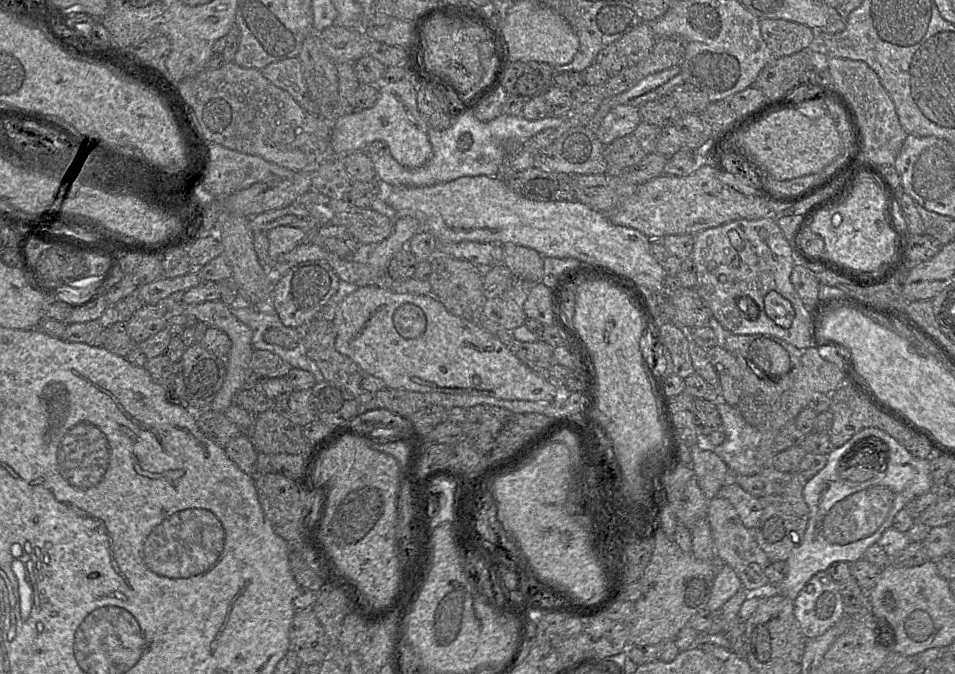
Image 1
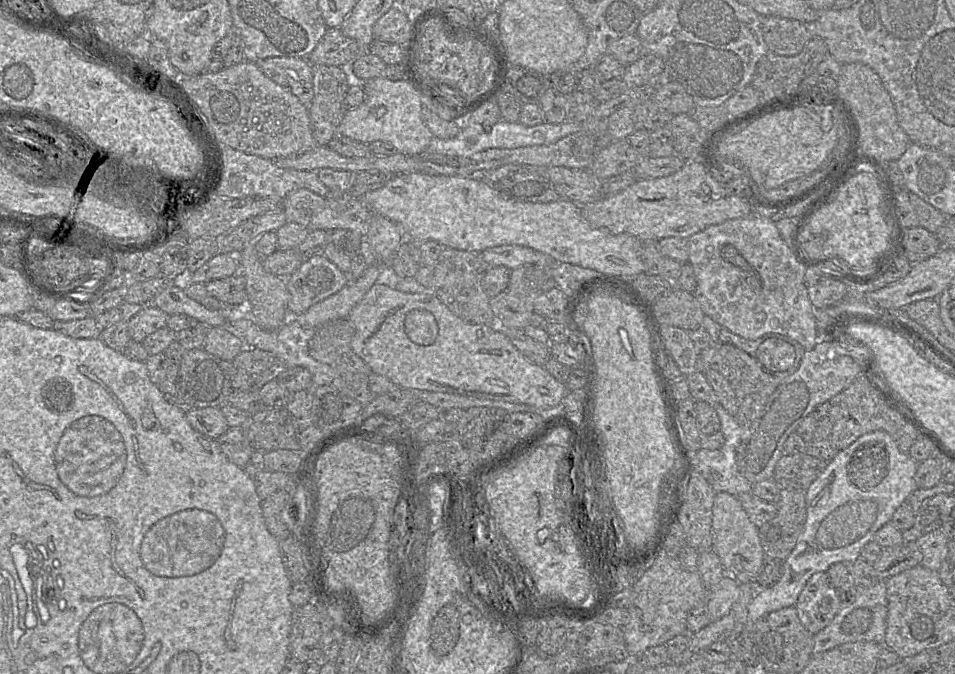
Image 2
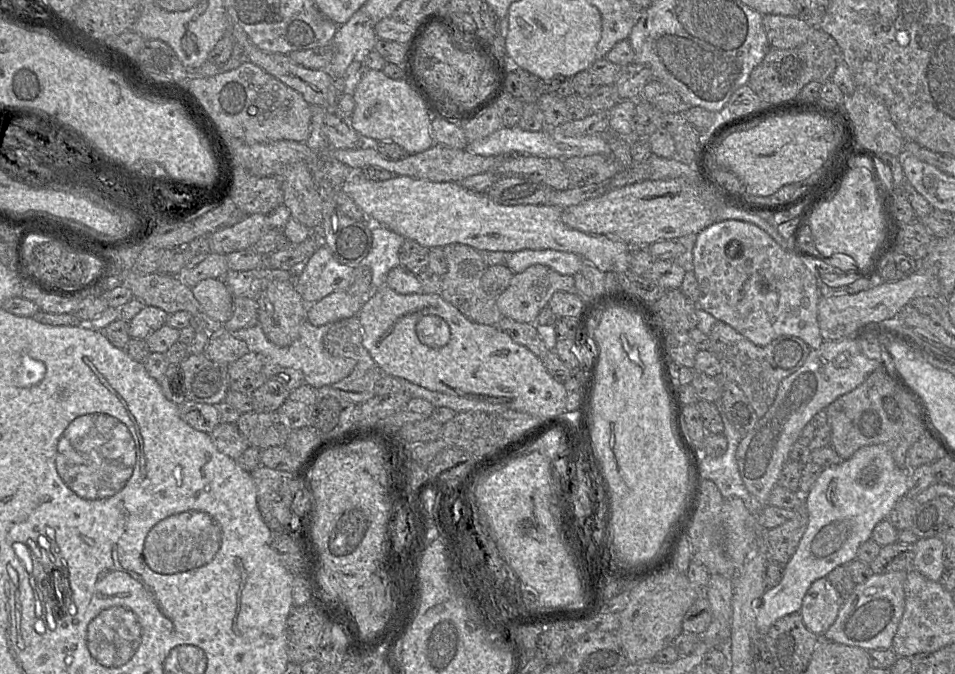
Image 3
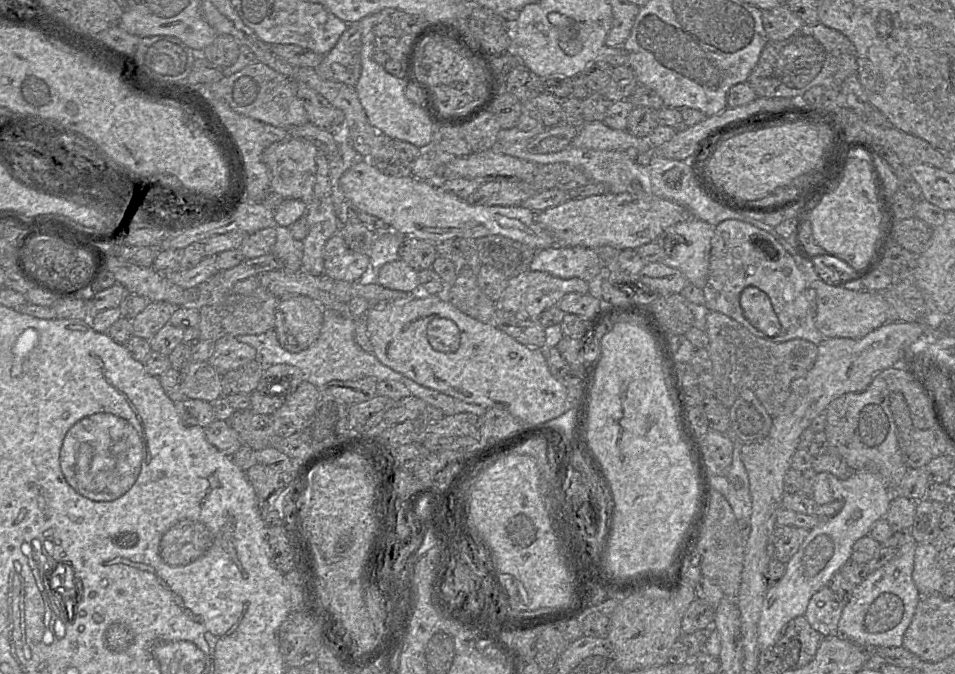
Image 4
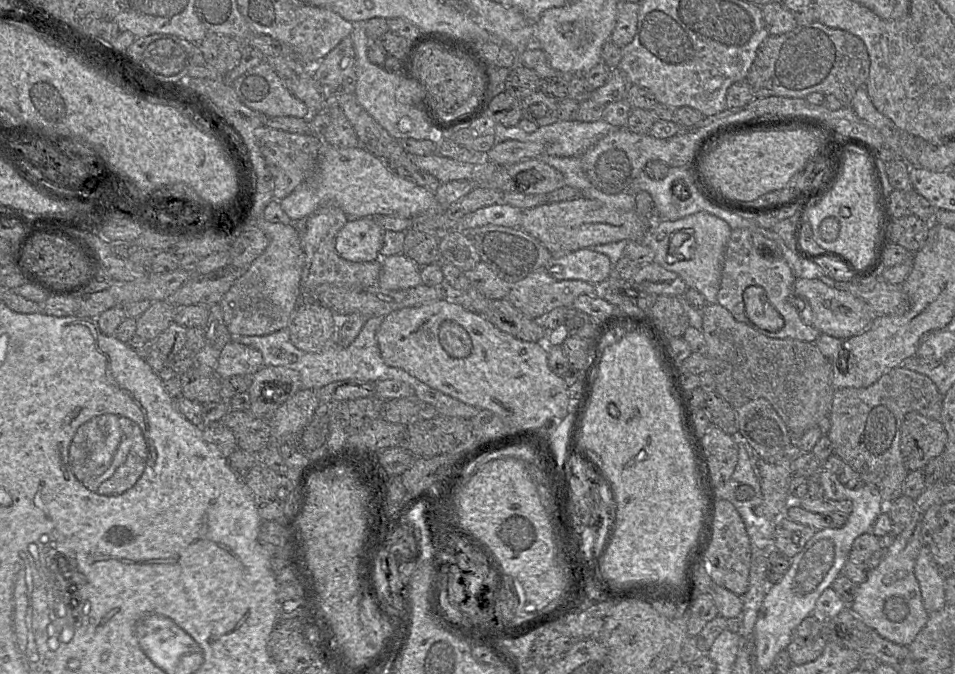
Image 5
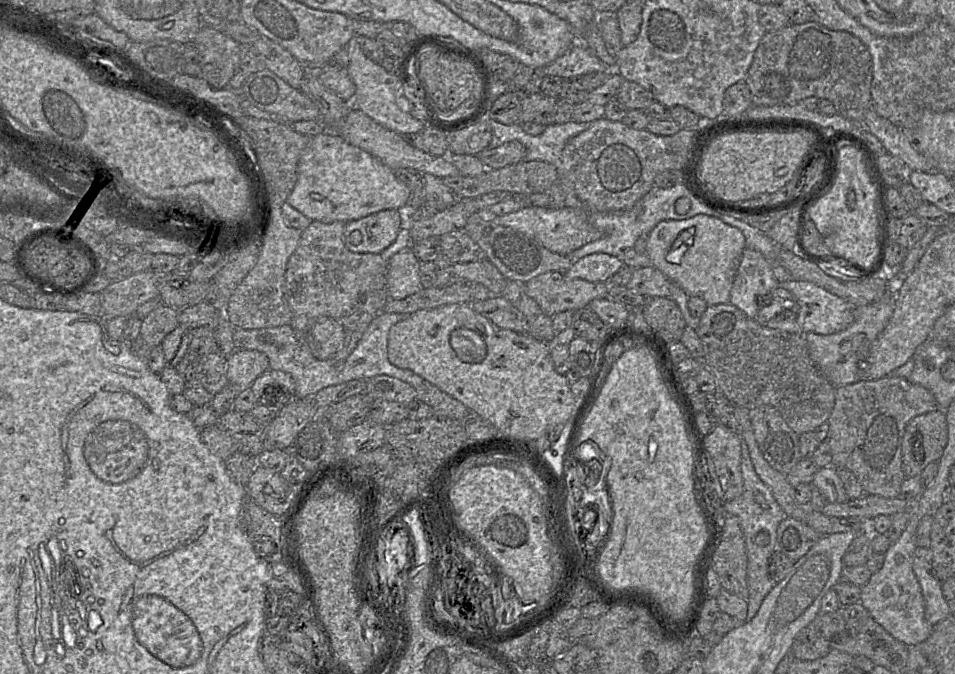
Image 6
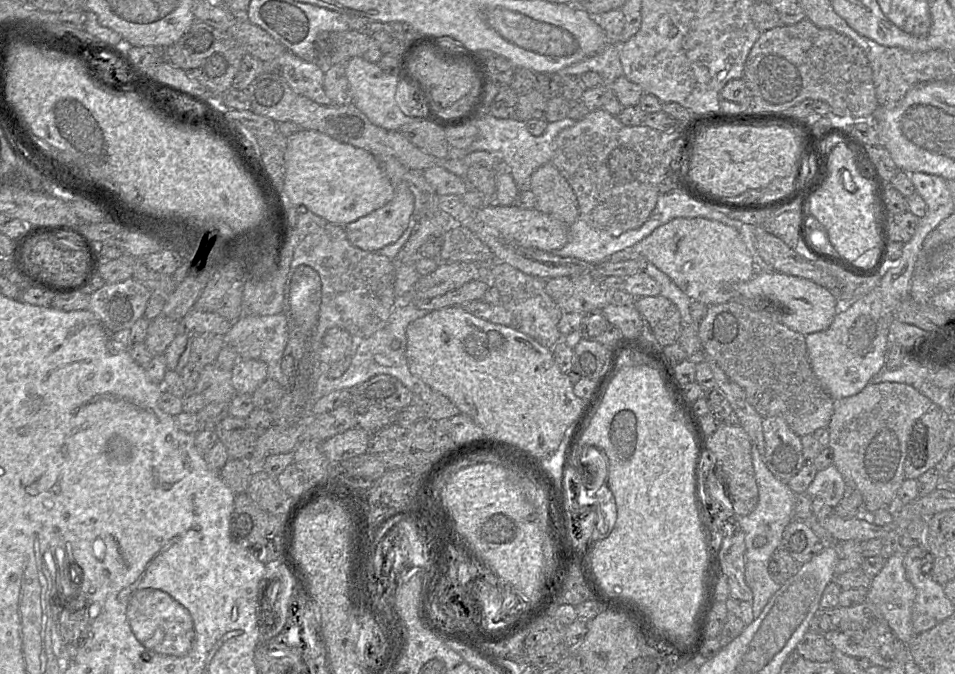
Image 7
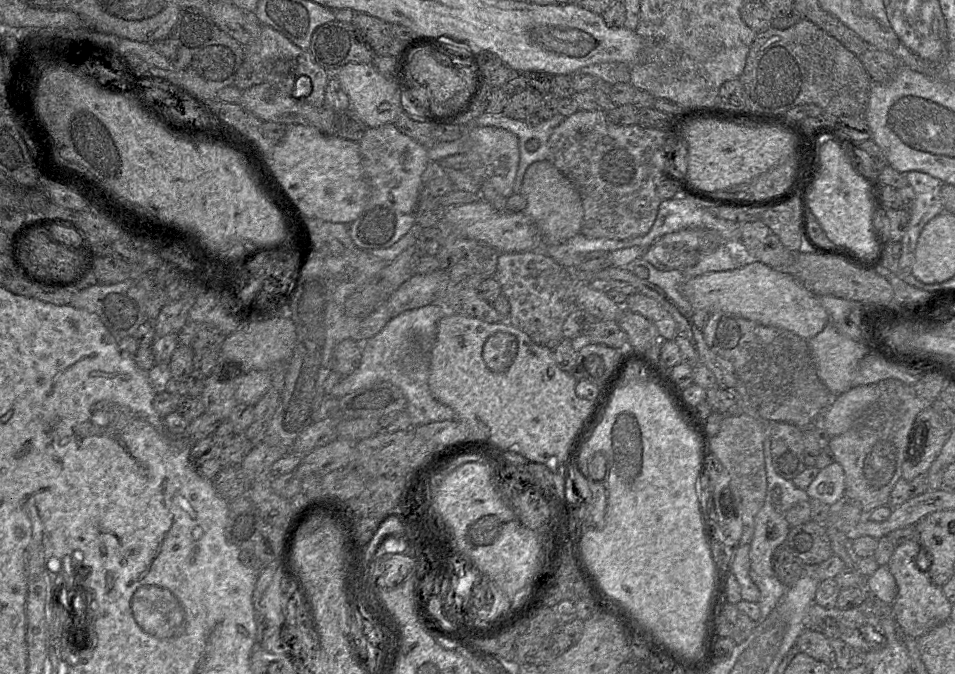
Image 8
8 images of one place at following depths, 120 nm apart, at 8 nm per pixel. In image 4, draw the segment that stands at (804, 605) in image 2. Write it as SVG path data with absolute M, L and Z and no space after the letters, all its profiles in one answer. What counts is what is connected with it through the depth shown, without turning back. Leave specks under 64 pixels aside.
M829 586L822 587L809 600L804 616L810 626L823 637L837 633L846 602Z

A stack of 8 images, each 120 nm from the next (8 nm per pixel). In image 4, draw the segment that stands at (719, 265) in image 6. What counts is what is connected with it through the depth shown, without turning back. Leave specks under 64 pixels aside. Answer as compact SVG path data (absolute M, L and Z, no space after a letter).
M692 216L670 226L657 240L663 247L663 260L661 262L678 269L689 283L703 289L708 278L711 239L714 235L714 229L715 226Z

